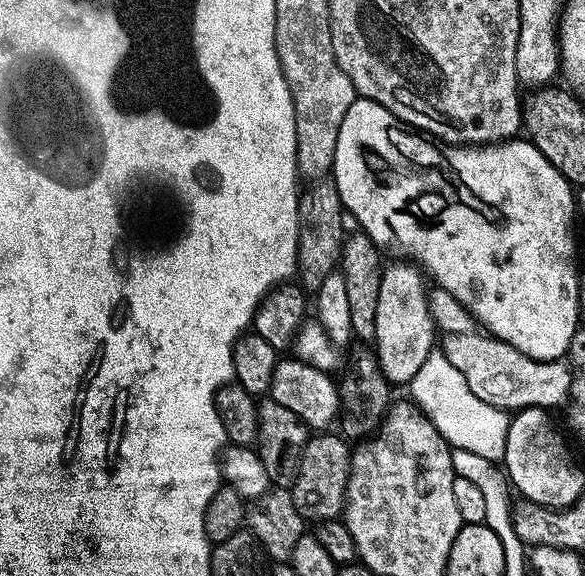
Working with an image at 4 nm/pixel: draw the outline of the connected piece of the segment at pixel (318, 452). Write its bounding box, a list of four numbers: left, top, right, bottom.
[289,434,353,522]

